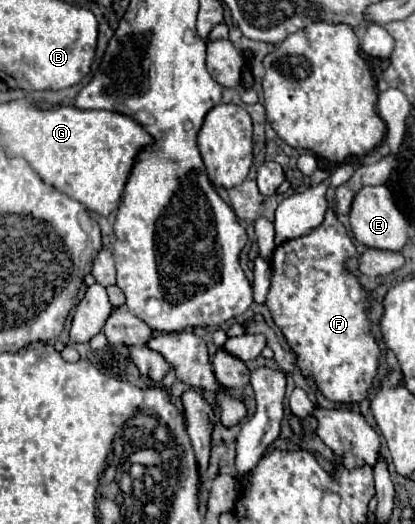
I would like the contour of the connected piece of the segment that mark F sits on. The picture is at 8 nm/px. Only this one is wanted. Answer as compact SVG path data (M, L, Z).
M328 211L322 225L310 235L290 239L276 247L272 255L272 285L266 305L282 329L288 345L298 357L298 365L306 377L312 377L318 389L330 401L362 401L368 395L368 387L378 369L378 345L370 335L370 321L364 313L368 307L366 291L358 285L358 279L344 271L344 259L354 257L356 249L350 241L344 225L338 217Z

